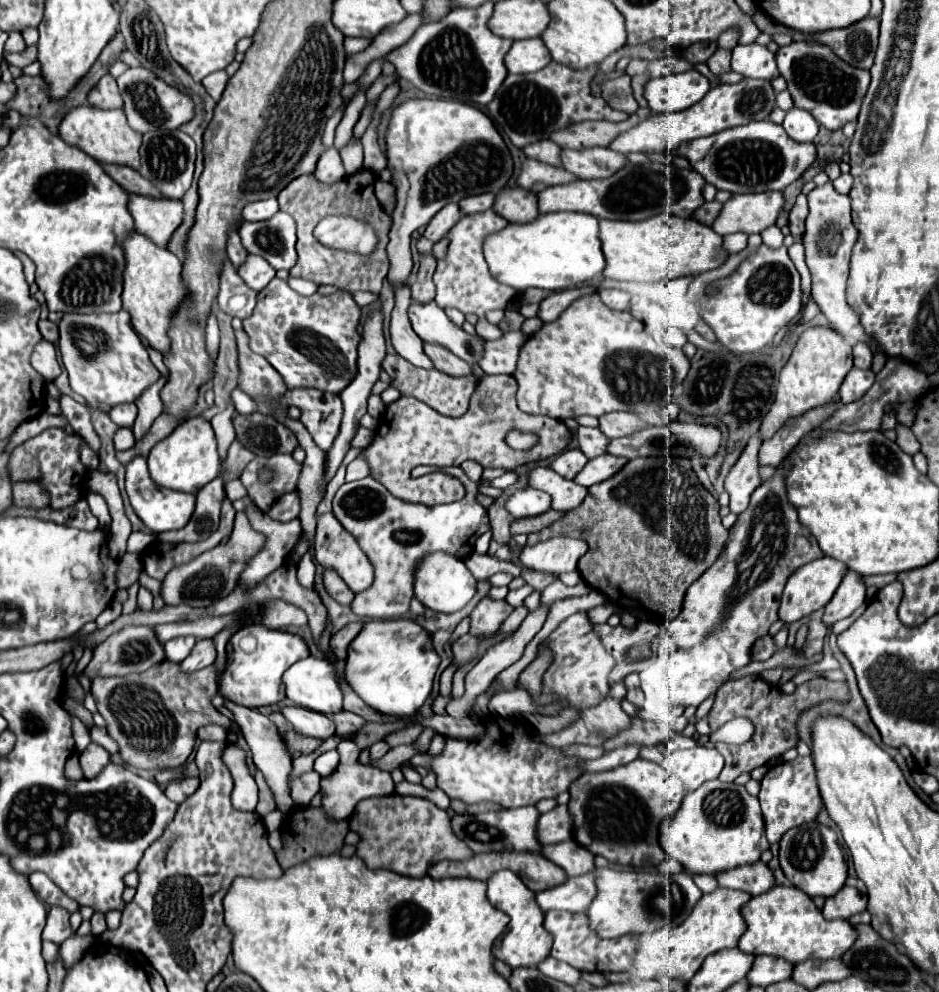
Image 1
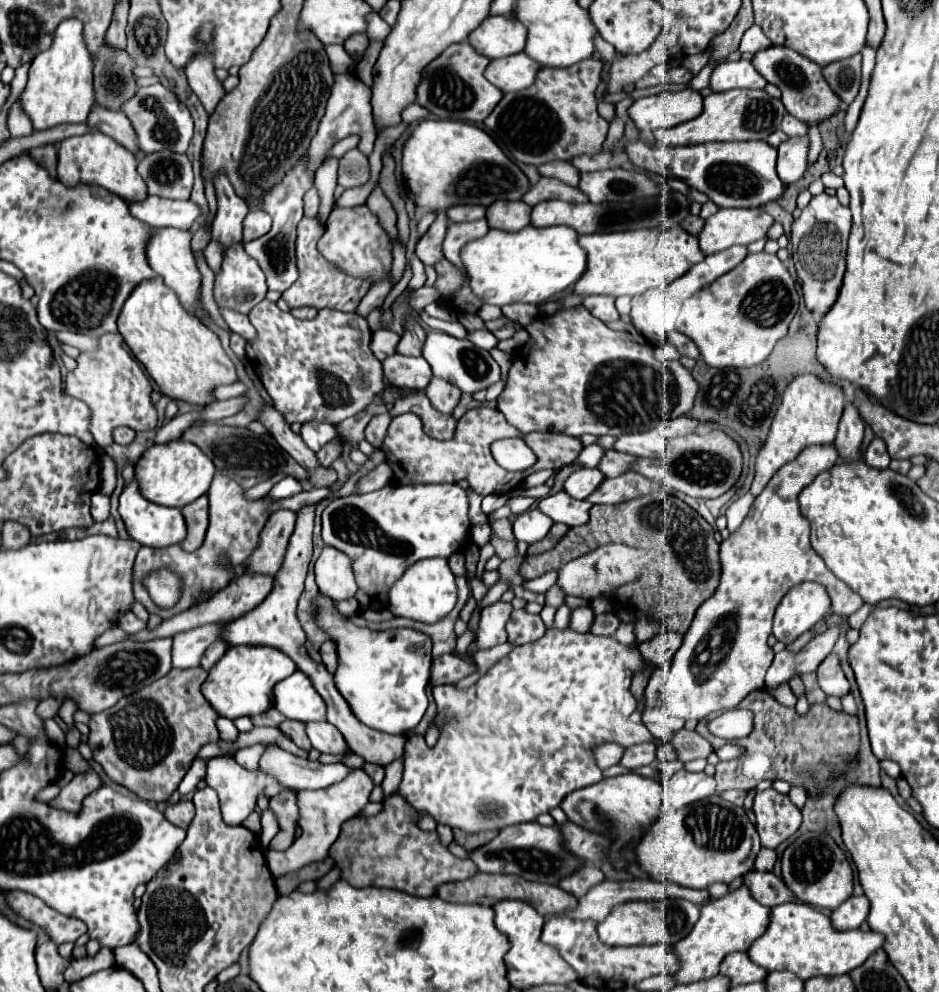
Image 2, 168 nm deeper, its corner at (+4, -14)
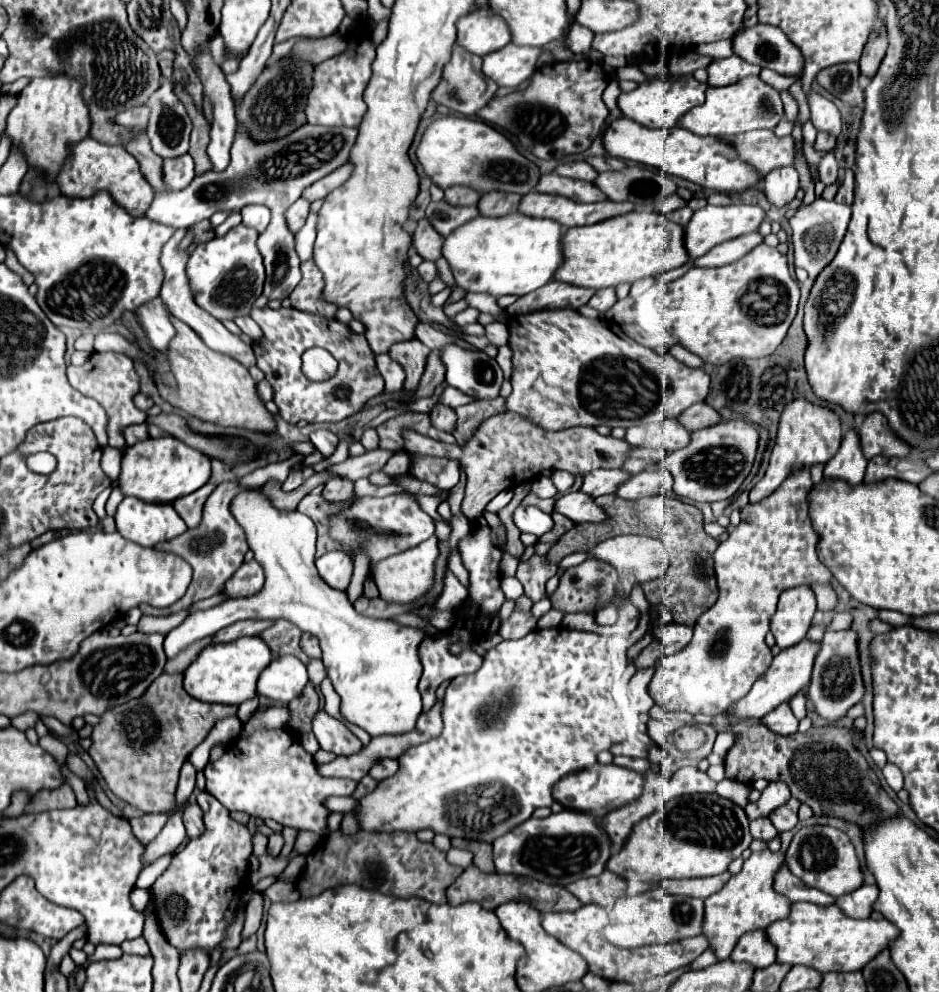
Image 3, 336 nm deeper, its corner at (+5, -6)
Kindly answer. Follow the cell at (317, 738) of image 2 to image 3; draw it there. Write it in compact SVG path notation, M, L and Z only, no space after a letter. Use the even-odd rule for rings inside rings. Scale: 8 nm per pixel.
M319 710L313 718L313 732L319 746L337 756L351 756L363 748L359 738L343 722L335 720L325 710Z

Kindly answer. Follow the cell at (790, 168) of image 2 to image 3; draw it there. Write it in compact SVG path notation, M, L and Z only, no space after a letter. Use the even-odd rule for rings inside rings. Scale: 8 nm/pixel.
M793 166L777 168L773 170L773 174L765 178L765 196L777 208L787 206L795 198L797 190L799 190L799 174Z

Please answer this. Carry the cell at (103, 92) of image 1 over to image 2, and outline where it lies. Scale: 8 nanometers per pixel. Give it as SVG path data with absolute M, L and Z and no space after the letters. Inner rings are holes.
M94 104L94 108L92 108L86 124L90 128L96 128L96 130L112 136L116 142L120 142L122 146L126 146L130 152L138 154L134 128L132 128L130 120L126 118L126 114L122 110L110 110L106 106Z

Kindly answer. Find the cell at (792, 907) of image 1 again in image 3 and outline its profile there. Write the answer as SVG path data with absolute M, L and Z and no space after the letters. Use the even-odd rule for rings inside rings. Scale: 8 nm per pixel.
M795 902L787 918L773 922L767 928L769 940L777 946L777 962L803 964L815 968L821 974L827 972L855 972L863 970L881 950L889 948L897 940L899 930L889 920L855 920L845 916L835 904L817 906L809 902Z

